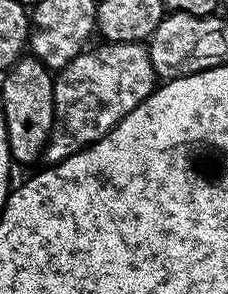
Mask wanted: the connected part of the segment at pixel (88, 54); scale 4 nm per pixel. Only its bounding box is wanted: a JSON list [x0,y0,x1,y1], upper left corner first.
[43,43,159,165]

